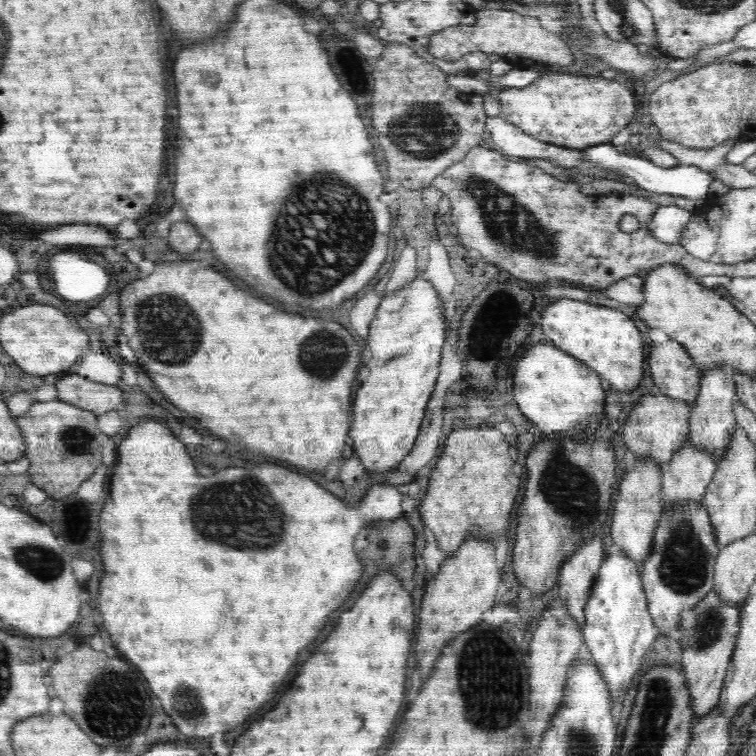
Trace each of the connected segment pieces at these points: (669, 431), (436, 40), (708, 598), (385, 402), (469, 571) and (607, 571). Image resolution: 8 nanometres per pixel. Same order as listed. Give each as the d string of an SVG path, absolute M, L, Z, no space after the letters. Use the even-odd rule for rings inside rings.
M657 391L641 396L621 429L628 446L627 450L636 454L636 458L656 458L656 466L662 467L684 443L689 442L690 412L691 407L688 403L680 399L670 399Z
M481 7L476 11L475 21L470 26L472 36L429 36L426 44L428 52L436 58L455 61L472 51L499 54L516 68L534 66L536 64L552 67L568 66L574 60L572 49L559 34L544 29L538 17L520 15L510 10Z
M712 590L691 610L682 612L682 620L677 626L677 632L681 634L677 640L682 646L682 667L688 684L693 717L695 721L702 720L714 707L718 707L727 667L732 659L733 650L736 649L737 633L740 632L740 606L720 602L720 595L716 595L716 591Z
M422 278L414 280L406 286L406 290L384 296L376 318L370 327L368 354L366 354L366 370L378 370L380 376L368 376L356 392L354 398L354 424L350 430L352 450L358 455L364 471L371 474L383 474L397 468L412 450L426 414L426 404L432 396L432 390L438 378L438 362L445 343L445 328L442 322L440 298L434 286Z
M466 537L460 548L443 560L437 573L425 580L416 636L416 660L424 676L432 672L444 644L482 622L484 613L496 604L502 573L494 550L496 545L490 539Z
M617 549L607 552L595 580L584 609L585 623L581 631L596 667L608 686L608 694L618 698L634 687L633 682L641 669L644 654L652 647L658 631L648 610L640 570L632 559L628 559L628 555L621 554Z

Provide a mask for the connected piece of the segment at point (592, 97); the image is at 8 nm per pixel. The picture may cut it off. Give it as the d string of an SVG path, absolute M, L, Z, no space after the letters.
M550 71L540 75L532 84L524 88L506 88L498 94L501 110L499 117L521 128L526 134L547 143L582 150L595 144L608 143L615 134L626 128L639 112L639 98L624 85L601 76L585 77Z

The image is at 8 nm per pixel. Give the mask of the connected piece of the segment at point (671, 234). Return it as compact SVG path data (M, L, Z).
M670 204L670 206L660 206L646 223L652 230L652 237L666 244L676 245L691 216L692 214L686 210Z

